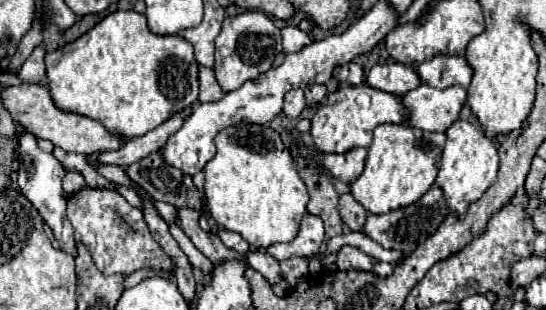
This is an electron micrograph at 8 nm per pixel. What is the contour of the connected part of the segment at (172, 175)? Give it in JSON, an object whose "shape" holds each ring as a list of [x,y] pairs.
{"shape":[[[152,153],[150,157],[130,165],[128,177],[156,201],[172,203],[178,209],[190,207],[198,213],[204,207],[202,191],[194,187],[192,177],[180,169],[170,169],[162,157],[158,157],[158,153]]]}

